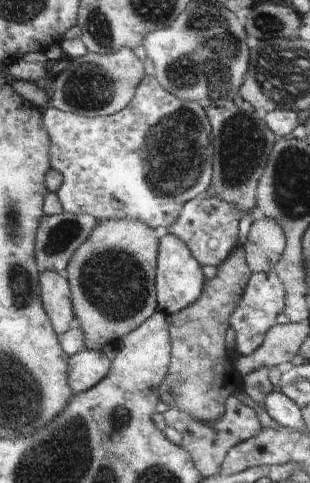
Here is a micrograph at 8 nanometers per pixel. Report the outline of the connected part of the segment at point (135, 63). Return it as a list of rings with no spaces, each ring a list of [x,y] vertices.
[[[119,48],[111,54],[88,52],[62,64],[63,72],[53,84],[47,106],[86,117],[107,116],[119,112],[133,100],[139,82],[145,78],[145,62],[131,48]]]

